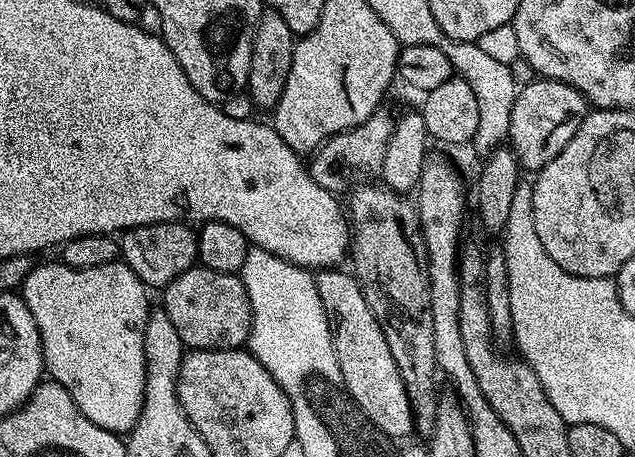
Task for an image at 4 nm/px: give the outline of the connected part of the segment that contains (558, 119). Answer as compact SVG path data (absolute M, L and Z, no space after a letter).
M537 77L534 82L519 88L514 101L514 113L510 113L510 129L507 142L516 155L521 168L535 173L566 149L570 137L578 133L578 125L587 117L590 104L582 92L557 79Z

